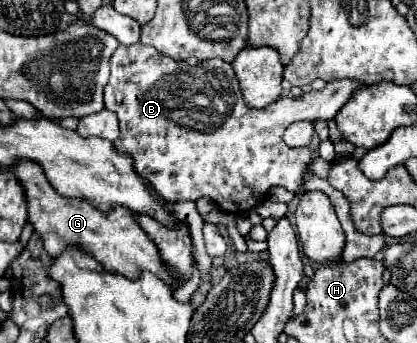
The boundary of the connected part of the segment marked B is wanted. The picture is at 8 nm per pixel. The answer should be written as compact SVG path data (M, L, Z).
M132 44L132 46L118 46L116 52L112 54L110 58L110 80L104 88L104 106L108 110L112 110L116 116L118 116L118 122L120 122L120 136L118 140L114 142L116 144L116 150L118 152L128 152L132 154L132 158L136 160L136 172L140 172L140 176L144 176L154 188L156 192L166 200L166 202L184 202L184 200L198 200L202 196L210 198L216 206L220 206L222 210L230 212L230 214L244 214L248 212L250 208L254 208L256 204L262 202L262 198L266 196L266 192L272 188L272 186L284 186L286 190L290 192L296 192L300 182L302 182L302 172L304 172L304 166L310 162L310 150L308 148L290 148L284 144L282 140L282 134L284 130L296 122L296 120L316 120L316 118L324 118L324 120L330 120L336 116L336 112L350 100L350 96L362 88L368 88L370 84L366 82L360 82L360 80L330 80L326 82L326 88L322 90L308 90L304 92L300 98L294 98L294 96L282 96L280 100L276 100L276 104L270 104L268 108L264 110L254 110L254 108L248 108L242 100L242 92L240 92L240 86L238 86L238 80L236 80L236 74L234 74L234 68L220 60L220 58L214 58L214 60L196 60L196 58L186 58L186 60L172 60L164 54L158 54L152 46L146 46L146 44Z

